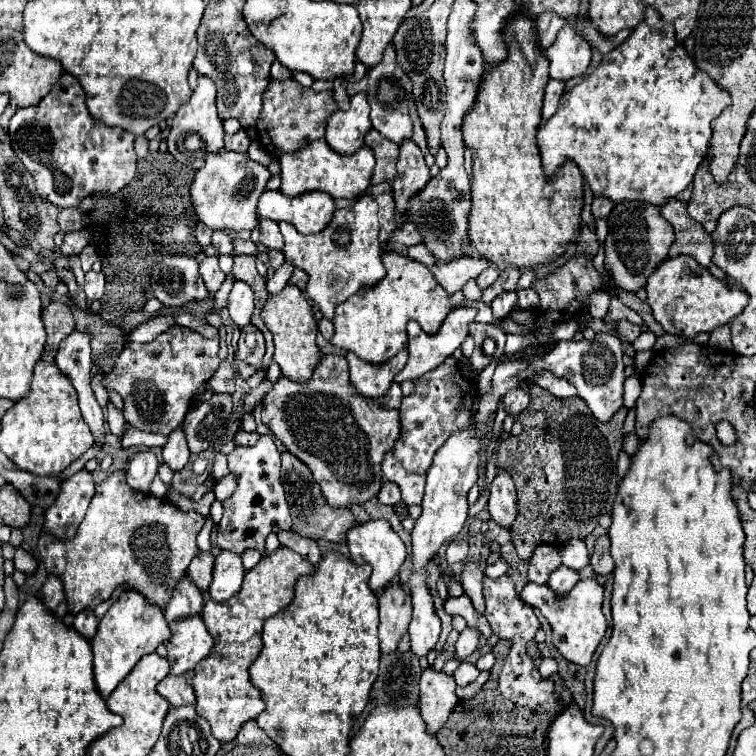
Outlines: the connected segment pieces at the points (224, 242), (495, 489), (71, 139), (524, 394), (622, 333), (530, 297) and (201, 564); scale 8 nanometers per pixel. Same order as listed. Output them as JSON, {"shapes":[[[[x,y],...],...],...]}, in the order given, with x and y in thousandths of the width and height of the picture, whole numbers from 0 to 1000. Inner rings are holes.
{"shapes":[[[[283,306],[283,311],[280,311],[280,324],[286,327],[286,332],[291,335],[291,337],[312,337],[312,332],[310,332],[310,324],[307,324],[307,316],[299,311],[299,308],[294,308],[294,306]]],[[[659,623],[653,631],[648,660],[646,660],[646,676],[648,684],[667,700],[675,700],[685,681],[683,647],[675,628],[669,628],[669,623]]],[[[85,97],[77,112],[71,115],[71,120],[66,120],[66,126],[61,126],[50,139],[37,144],[24,144],[21,152],[13,157],[11,179],[19,202],[45,234],[50,261],[79,276],[103,274],[111,261],[127,255],[151,258],[164,245],[169,245],[180,231],[180,202],[177,202],[180,181],[169,173],[161,173],[159,168],[135,168],[132,163],[124,163],[114,142],[111,118],[103,110],[103,104],[98,104],[98,99],[93,97]]],[[[685,512],[685,517],[675,517],[675,522],[669,522],[667,528],[667,541],[672,549],[685,552],[701,533],[701,522],[693,512]]],[[[823,422],[823,425],[817,425],[815,427],[815,443],[820,446],[820,448],[825,448],[825,451],[831,451],[831,454],[836,454],[849,438],[847,438],[847,433],[844,430],[839,430],[839,427],[833,427],[833,425],[828,425],[828,422]]],[[[693,382],[693,385],[684,385],[685,403],[690,409],[698,409],[698,411],[706,411],[712,406],[712,390],[706,382]]],[[[262,731],[251,750],[249,750],[249,761],[254,766],[254,771],[265,779],[265,782],[275,782],[278,771],[280,771],[280,747],[283,747],[283,737],[280,731]]]]}

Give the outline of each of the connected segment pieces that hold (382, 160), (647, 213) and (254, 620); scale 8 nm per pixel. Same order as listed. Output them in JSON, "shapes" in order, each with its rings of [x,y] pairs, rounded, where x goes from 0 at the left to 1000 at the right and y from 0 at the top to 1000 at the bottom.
{"shapes":[[[[489,173],[484,179],[484,194],[495,200],[497,221],[489,237],[489,245],[500,245],[505,239],[519,242],[524,234],[524,213],[526,213],[526,192],[503,179],[500,173]]],[[[817,269],[804,284],[804,313],[802,353],[807,356],[817,380],[841,388],[854,377],[854,369],[868,358],[868,353],[884,340],[884,329],[892,321],[892,306],[881,290],[876,290],[873,276],[862,269]]],[[[370,724],[365,726],[362,731],[352,734],[336,753],[325,755],[323,761],[323,771],[320,771],[320,779],[315,787],[310,787],[304,795],[275,795],[270,800],[270,808],[267,808],[267,819],[275,829],[275,835],[280,837],[283,843],[283,864],[275,869],[275,872],[267,872],[262,877],[262,882],[257,885],[257,896],[254,896],[254,906],[257,906],[257,914],[259,914],[259,940],[262,946],[267,946],[270,951],[275,951],[278,962],[280,962],[280,972],[299,983],[299,980],[307,980],[312,978],[317,962],[328,954],[328,951],[336,951],[341,948],[347,940],[349,940],[349,925],[344,919],[344,914],[339,909],[333,909],[331,903],[331,896],[328,896],[328,882],[333,880],[333,874],[341,869],[344,858],[347,858],[347,827],[349,827],[349,819],[373,808],[376,803],[384,800],[386,795],[386,787],[389,787],[389,774],[392,769],[399,763],[399,761],[413,761],[418,755],[418,750],[399,739],[392,729],[386,726],[378,726],[378,724]]]]}

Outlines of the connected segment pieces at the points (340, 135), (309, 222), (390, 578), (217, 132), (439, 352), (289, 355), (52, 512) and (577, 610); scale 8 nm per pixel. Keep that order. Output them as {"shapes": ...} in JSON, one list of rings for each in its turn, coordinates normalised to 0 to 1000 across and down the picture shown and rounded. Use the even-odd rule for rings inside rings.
{"shapes":[[[[481,123],[463,128],[460,147],[444,147],[434,157],[431,187],[450,205],[463,205],[481,194],[481,179],[492,171],[489,165],[489,139]]],[[[352,253],[341,263],[341,287],[357,292],[381,292],[397,308],[423,308],[444,279],[442,263],[429,253],[413,253],[394,258],[389,263],[373,258],[370,253]]],[[[492,687],[487,692],[476,692],[474,697],[468,697],[460,705],[460,726],[463,726],[463,739],[471,747],[481,747],[489,745],[492,750],[492,761],[487,766],[487,776],[503,787],[513,774],[524,771],[529,750],[537,739],[537,724],[532,718],[532,713],[519,702],[519,697],[513,694],[511,687]]],[[[265,102],[265,104],[262,104],[262,115],[259,115],[259,120],[254,123],[251,134],[235,144],[235,149],[233,149],[230,160],[228,160],[225,179],[222,179],[222,184],[220,184],[220,189],[222,189],[222,202],[228,202],[233,213],[238,213],[238,216],[243,216],[243,218],[251,218],[254,224],[270,221],[272,205],[275,205],[275,202],[288,202],[288,200],[296,194],[296,187],[294,187],[296,171],[294,171],[294,160],[291,160],[288,152],[286,152],[286,136],[283,136],[283,131],[286,131],[286,115],[283,115],[283,110],[280,110],[278,104],[272,104],[272,102]],[[254,179],[262,181],[265,197],[257,197],[257,200],[254,200],[254,197],[246,194],[246,184],[254,181]]],[[[603,406],[593,414],[593,419],[587,422],[585,433],[579,435],[579,440],[574,443],[563,443],[550,427],[540,427],[540,480],[537,485],[524,496],[524,507],[532,507],[537,501],[553,501],[558,499],[563,491],[577,488],[579,483],[587,480],[590,472],[595,472],[603,462],[608,462],[608,456],[614,454],[614,448],[619,446],[619,430],[627,425],[630,419],[630,409],[622,406]]],[[[378,377],[370,388],[357,390],[349,409],[347,409],[347,422],[352,427],[352,433],[357,435],[357,440],[362,443],[362,478],[370,483],[373,496],[394,504],[394,507],[405,507],[415,488],[423,483],[426,478],[426,467],[423,459],[418,454],[418,422],[413,417],[413,406],[405,398],[405,393],[399,390],[397,382],[392,382],[389,377]]],[[[108,620],[82,639],[82,647],[69,671],[61,673],[56,702],[77,710],[95,713],[103,694],[111,687],[114,671],[124,655],[124,636],[119,636],[119,623]]],[[[767,766],[749,787],[735,787],[725,774],[698,771],[688,787],[696,798],[717,808],[730,829],[730,851],[746,872],[775,882],[802,837],[802,819],[796,813],[796,776],[786,766]]]]}

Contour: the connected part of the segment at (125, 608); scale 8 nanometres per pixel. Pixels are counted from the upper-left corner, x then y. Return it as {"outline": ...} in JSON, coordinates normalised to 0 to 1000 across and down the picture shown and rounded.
{"outline":[[[164,782],[153,792],[153,798],[148,798],[143,811],[132,819],[130,837],[122,845],[124,906],[130,917],[143,925],[153,906],[177,885],[177,880],[190,866],[206,861],[206,856],[214,853],[220,845],[225,845],[225,832],[217,819],[217,811],[209,803],[196,800],[180,782]]]}

